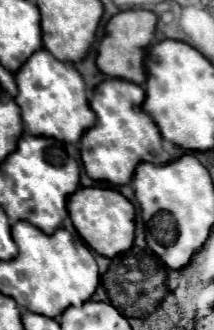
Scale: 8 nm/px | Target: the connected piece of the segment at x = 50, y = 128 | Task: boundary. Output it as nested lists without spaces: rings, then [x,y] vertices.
[[[44,48],[34,52],[16,72],[16,84],[16,102],[22,110],[22,120],[30,136],[50,136],[54,140],[74,144],[88,128],[96,124],[96,116],[88,104],[86,86],[78,70],[72,64],[62,64]]]

